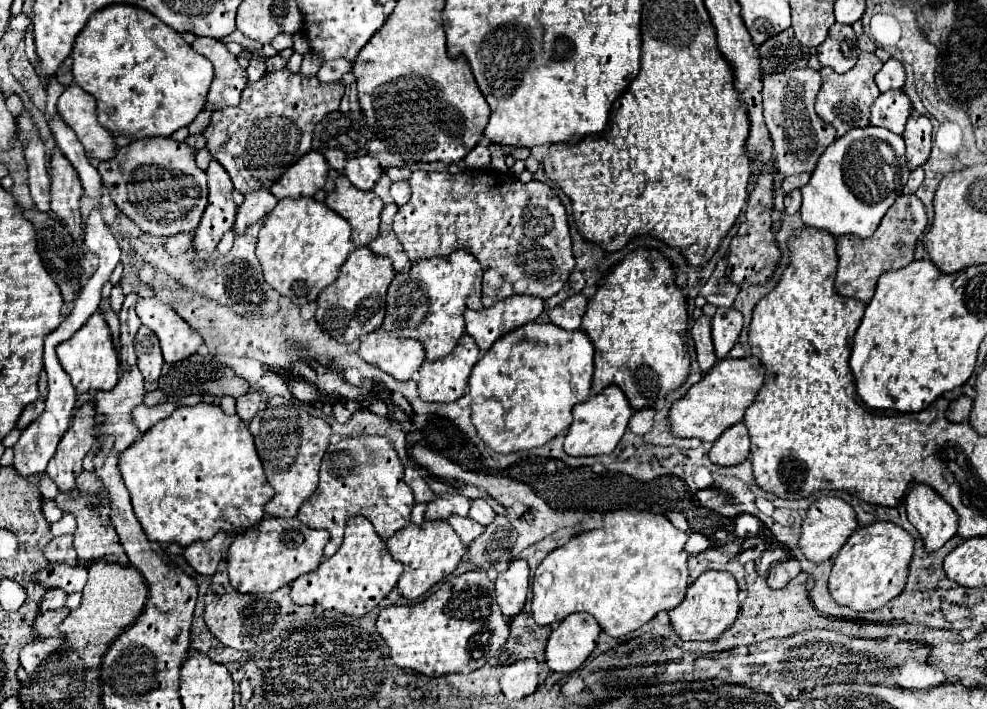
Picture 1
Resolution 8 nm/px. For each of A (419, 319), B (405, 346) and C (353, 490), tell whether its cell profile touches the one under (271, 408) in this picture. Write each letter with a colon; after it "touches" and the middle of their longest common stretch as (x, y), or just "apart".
A: apart
B: apart
C: touches (317, 483)

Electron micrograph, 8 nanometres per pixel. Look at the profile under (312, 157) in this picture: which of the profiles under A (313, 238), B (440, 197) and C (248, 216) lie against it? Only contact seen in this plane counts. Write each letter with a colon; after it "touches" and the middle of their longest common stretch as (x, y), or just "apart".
A: touches (295, 198)
B: apart
C: touches (273, 195)

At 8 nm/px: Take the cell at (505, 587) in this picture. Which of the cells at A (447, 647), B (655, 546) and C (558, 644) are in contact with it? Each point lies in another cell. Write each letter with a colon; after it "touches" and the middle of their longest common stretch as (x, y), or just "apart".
A: touches (497, 603)
B: touches (529, 585)
C: apart

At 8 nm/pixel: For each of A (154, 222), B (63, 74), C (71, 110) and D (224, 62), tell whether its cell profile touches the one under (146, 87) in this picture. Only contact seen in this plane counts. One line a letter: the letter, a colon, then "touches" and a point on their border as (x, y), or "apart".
A: touches (151, 136)
B: touches (71, 69)
C: touches (95, 108)
D: touches (213, 72)

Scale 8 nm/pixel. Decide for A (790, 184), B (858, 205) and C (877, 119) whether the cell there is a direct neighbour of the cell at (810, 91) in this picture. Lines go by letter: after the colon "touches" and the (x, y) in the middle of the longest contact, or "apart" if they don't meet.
A: touches (797, 173)
B: touches (821, 155)
C: apart

